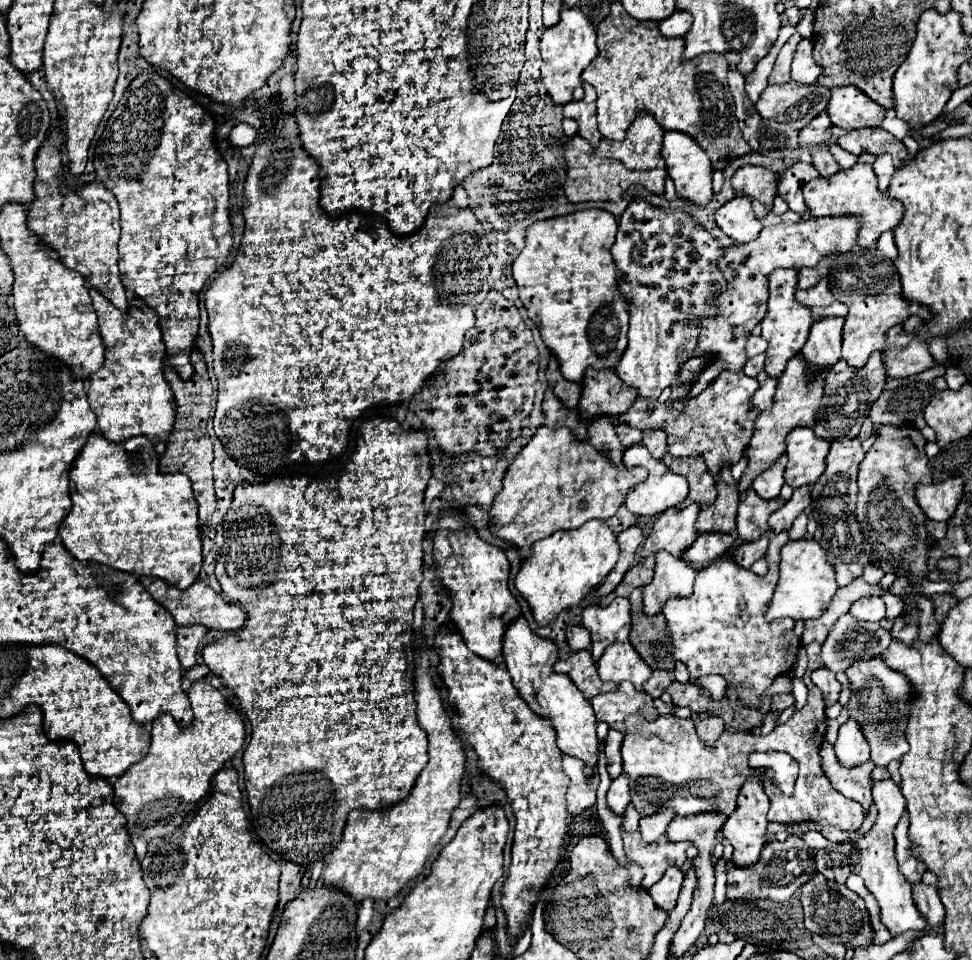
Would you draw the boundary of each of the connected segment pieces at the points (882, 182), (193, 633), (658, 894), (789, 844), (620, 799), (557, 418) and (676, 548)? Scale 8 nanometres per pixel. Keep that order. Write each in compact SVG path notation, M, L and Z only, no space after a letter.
M878 155L876 163L874 163L874 173L878 177L878 185L880 185L880 191L888 191L890 187L890 179L894 175L896 167L894 167L894 161L890 155Z
M188 625L188 627L178 627L178 659L184 669L192 669L196 663L196 653L198 645L206 635L206 627L200 625Z
M670 867L670 871L666 871L664 879L648 889L648 893L654 899L654 905L658 909L670 913L676 907L676 899L678 899L682 881L684 881L684 873L680 869L676 869L676 867Z
M794 839L776 845L776 841L768 843L762 849L762 857L754 867L734 867L728 865L728 897L730 899L772 899L772 901L786 901L790 899L808 879L816 873L814 865L798 863L806 861L806 855L794 853Z
M622 773L618 779L612 781L608 789L608 807L616 815L622 815L628 805L630 805L630 785L628 785L628 775Z
M548 389L544 393L544 401L542 401L542 411L544 411L544 425L546 427L568 427L574 435L576 441L584 441L584 437L588 437L586 425L578 419L578 411L574 409L566 409L552 393L552 389Z
M694 503L682 511L672 507L670 511L664 511L658 515L652 533L644 541L642 547L642 561L650 555L656 555L658 551L670 551L674 557L682 559L684 551L694 543L696 533L696 517L700 507Z

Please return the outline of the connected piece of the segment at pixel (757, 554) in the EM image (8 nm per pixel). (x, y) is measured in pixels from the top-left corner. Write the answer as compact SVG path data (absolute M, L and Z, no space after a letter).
M762 535L754 543L742 543L740 547L736 547L734 549L734 561L738 563L738 567L750 569L754 561L758 561L766 555L766 549L768 549L768 537Z

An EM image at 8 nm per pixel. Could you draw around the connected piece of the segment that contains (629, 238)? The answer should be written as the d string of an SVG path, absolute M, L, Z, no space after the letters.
M636 199L634 203L628 205L628 209L624 211L622 219L620 219L620 227L618 227L618 235L616 235L616 243L612 245L612 255L614 255L614 261L616 265L620 267L622 271L622 283L620 283L620 291L628 297L628 303L630 303L630 331L628 331L628 349L626 353L622 355L620 359L620 365L616 367L616 373L618 377L632 389L638 391L638 397L650 397L650 399L658 399L658 395L670 387L680 371L680 365L678 365L678 359L676 359L676 351L678 347L684 347L684 351L694 351L694 331L686 331L686 315L690 315L690 311L706 311L706 297L710 295L710 281L718 279L718 271L714 271L714 263L718 259L718 255L722 255L722 247L718 243L718 239L714 239L706 229L702 229L700 225L696 225L692 221L690 215L686 213L680 213L676 209L658 209L658 207L652 207L650 203L646 201L640 201Z

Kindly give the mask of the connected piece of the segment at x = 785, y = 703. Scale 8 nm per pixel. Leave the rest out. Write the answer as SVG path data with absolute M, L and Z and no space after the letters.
M780 693L774 695L774 707L770 707L770 711L784 711L786 707L794 705L794 695L792 693Z

